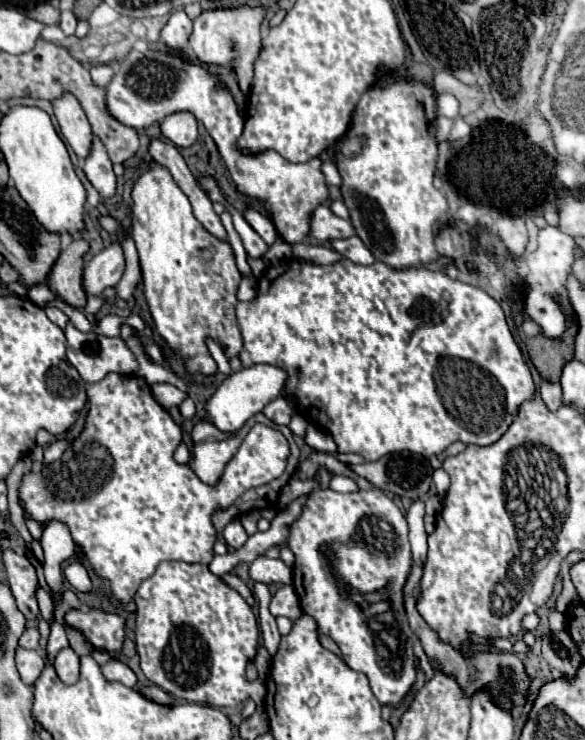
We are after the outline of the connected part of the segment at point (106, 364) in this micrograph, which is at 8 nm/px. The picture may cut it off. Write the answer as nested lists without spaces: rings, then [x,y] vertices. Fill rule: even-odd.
[[[72,323],[66,325],[64,335],[66,335],[66,341],[68,341],[66,357],[78,369],[80,377],[86,383],[96,383],[96,381],[104,379],[108,373],[132,375],[138,369],[138,363],[136,363],[132,351],[126,347],[122,337],[106,337],[106,335],[100,335],[100,333],[82,333]]]

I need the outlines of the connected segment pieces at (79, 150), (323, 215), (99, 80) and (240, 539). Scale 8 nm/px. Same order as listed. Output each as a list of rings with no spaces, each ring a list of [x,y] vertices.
[[[64,95],[62,99],[52,101],[52,105],[54,105],[54,115],[58,119],[58,125],[60,125],[60,133],[70,143],[76,157],[84,161],[90,155],[92,137],[94,137],[84,109],[80,107],[74,95]]]
[[[328,205],[316,207],[316,211],[312,213],[312,219],[310,219],[310,227],[312,227],[312,237],[316,237],[318,241],[346,239],[346,237],[356,235],[352,223],[336,217]]]
[[[96,65],[90,69],[90,77],[92,77],[92,83],[96,87],[106,87],[110,83],[112,75],[114,75],[114,71],[108,65]]]
[[[232,521],[232,523],[224,529],[222,537],[224,537],[226,545],[228,545],[228,547],[232,547],[232,549],[242,547],[242,545],[246,543],[246,539],[248,539],[248,535],[246,535],[244,527],[240,525],[240,521]]]

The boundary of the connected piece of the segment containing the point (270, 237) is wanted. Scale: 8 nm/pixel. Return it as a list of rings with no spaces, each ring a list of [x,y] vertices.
[[[246,209],[246,213],[244,213],[244,219],[250,223],[250,227],[266,241],[266,245],[272,245],[274,241],[276,241],[276,229],[274,229],[274,225],[272,225],[272,221],[270,221],[270,217],[268,215],[262,215],[262,213],[258,213],[256,209]]]

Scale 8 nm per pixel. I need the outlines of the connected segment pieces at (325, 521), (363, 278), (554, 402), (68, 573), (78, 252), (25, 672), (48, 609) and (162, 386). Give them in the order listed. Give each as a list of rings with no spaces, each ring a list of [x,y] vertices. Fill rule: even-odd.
[[[374,487],[354,493],[318,489],[308,495],[300,517],[290,525],[286,545],[296,555],[292,573],[302,611],[316,621],[320,633],[330,635],[338,643],[344,661],[368,677],[372,693],[380,705],[390,705],[396,709],[416,681],[412,651],[414,635],[408,631],[402,605],[402,587],[412,565],[404,513],[384,491]],[[370,521],[390,523],[392,535],[378,535],[374,523]],[[326,545],[330,547],[332,557],[322,553],[322,547]],[[338,581],[344,583],[344,587],[340,587]],[[348,589],[362,595],[386,591],[384,607],[374,607],[374,615],[368,617],[364,607],[350,599]]]
[[[290,259],[284,263],[276,263],[270,265],[264,275],[258,279],[258,293],[252,301],[248,303],[236,303],[236,319],[240,323],[240,331],[244,337],[244,347],[242,353],[238,355],[242,361],[242,367],[252,367],[258,363],[268,363],[274,367],[280,367],[288,373],[288,379],[284,383],[286,393],[290,393],[290,397],[294,399],[296,411],[310,423],[318,425],[320,429],[328,431],[340,453],[356,453],[362,455],[366,461],[376,461],[388,453],[394,451],[412,451],[412,453],[420,453],[424,457],[432,457],[442,453],[448,445],[462,441],[462,443],[474,443],[474,445],[492,445],[496,443],[506,429],[510,427],[510,423],[516,417],[518,407],[532,399],[532,395],[536,393],[532,375],[492,375],[492,383],[496,383],[496,387],[500,387],[500,395],[504,395],[504,403],[500,403],[500,423],[496,423],[496,427],[492,427],[492,431],[468,431],[468,427],[464,427],[464,423],[460,423],[460,419],[456,419],[456,415],[452,415],[452,411],[448,411],[448,407],[444,407],[444,399],[440,399],[440,391],[436,391],[436,383],[432,383],[432,375],[388,375],[388,363],[392,363],[392,359],[388,359],[388,355],[392,355],[392,351],[400,351],[400,271],[388,267],[386,263],[372,263],[372,265],[358,265],[352,263],[350,259],[340,259],[332,265],[316,265],[316,263],[308,263],[308,261],[298,261],[298,259]]]
[[[542,381],[542,385],[540,385],[540,397],[542,397],[544,405],[546,405],[550,411],[556,411],[556,409],[562,405],[562,389],[560,389],[558,383]]]
[[[78,559],[68,561],[68,565],[64,567],[64,577],[76,591],[80,591],[80,593],[90,593],[92,591],[90,577],[88,577],[86,569],[80,565]]]
[[[84,239],[72,241],[66,251],[60,253],[56,267],[52,269],[50,289],[64,297],[72,307],[82,309],[86,305],[86,291],[82,287],[82,271],[84,271],[84,255],[90,251],[90,243]]]
[[[18,647],[16,649],[16,667],[18,667],[22,681],[28,687],[32,687],[44,669],[44,659],[38,655],[38,651]]]
[[[38,585],[38,589],[36,589],[36,599],[38,599],[38,605],[40,605],[40,615],[50,623],[50,621],[52,621],[52,609],[54,609],[52,597]]]
[[[158,383],[158,385],[152,385],[150,389],[152,389],[152,397],[154,397],[164,409],[178,407],[178,405],[188,397],[186,391],[180,391],[176,385],[170,385],[170,383]]]

